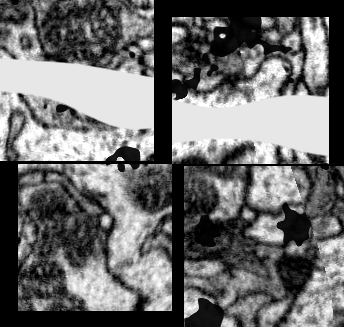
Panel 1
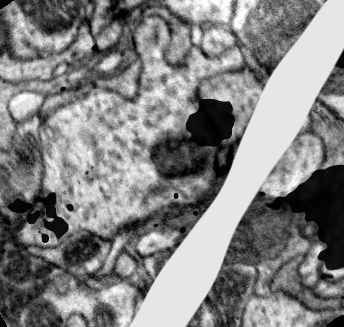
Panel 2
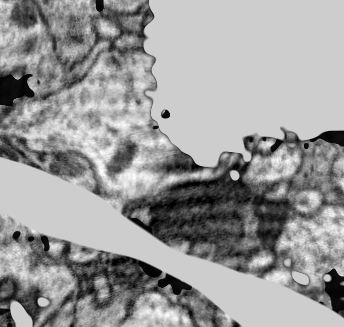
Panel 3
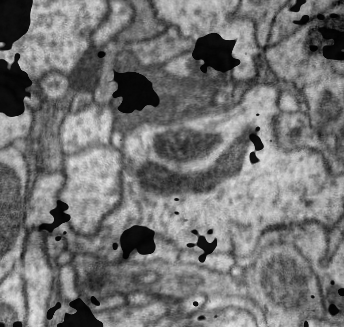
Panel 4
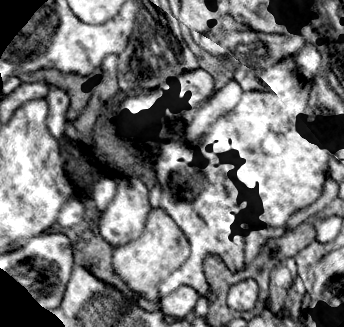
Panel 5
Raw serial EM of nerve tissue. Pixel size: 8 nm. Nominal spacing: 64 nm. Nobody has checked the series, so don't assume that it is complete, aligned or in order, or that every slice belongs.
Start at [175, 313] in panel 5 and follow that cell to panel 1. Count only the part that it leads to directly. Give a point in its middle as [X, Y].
[292, 42]

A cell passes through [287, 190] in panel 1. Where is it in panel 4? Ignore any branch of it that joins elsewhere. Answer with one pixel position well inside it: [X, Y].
[90, 179]

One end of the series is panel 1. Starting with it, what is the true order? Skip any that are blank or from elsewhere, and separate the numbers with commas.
1, 4, 3, 2, 5

